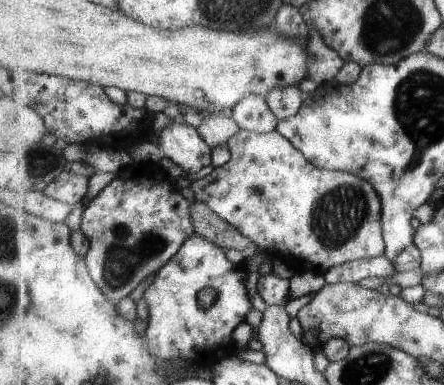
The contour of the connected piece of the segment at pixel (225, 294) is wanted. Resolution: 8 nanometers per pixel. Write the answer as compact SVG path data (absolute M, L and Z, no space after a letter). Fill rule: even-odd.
M197 233L189 238L172 261L160 270L157 280L145 293L150 310L148 343L154 355L162 359L188 359L203 369L213 368L219 361L231 356L236 348L234 334L237 327L247 320L249 312L253 310L253 299L248 287L249 274L248 268L235 264L228 257L228 251L213 241ZM205 288L219 290L219 300L211 308L203 308L199 300L199 294Z

